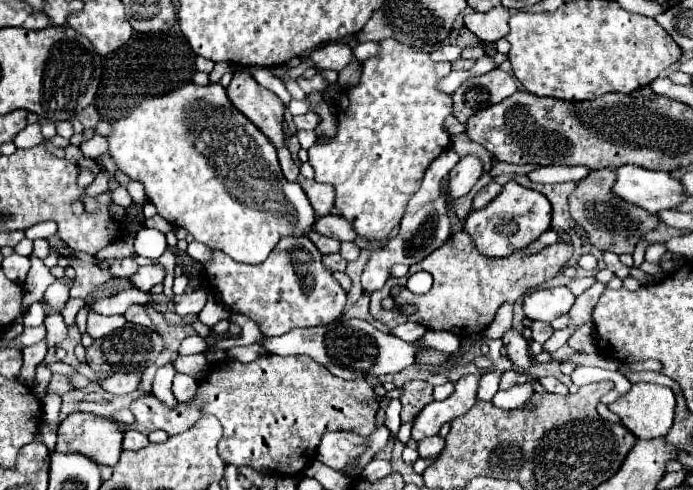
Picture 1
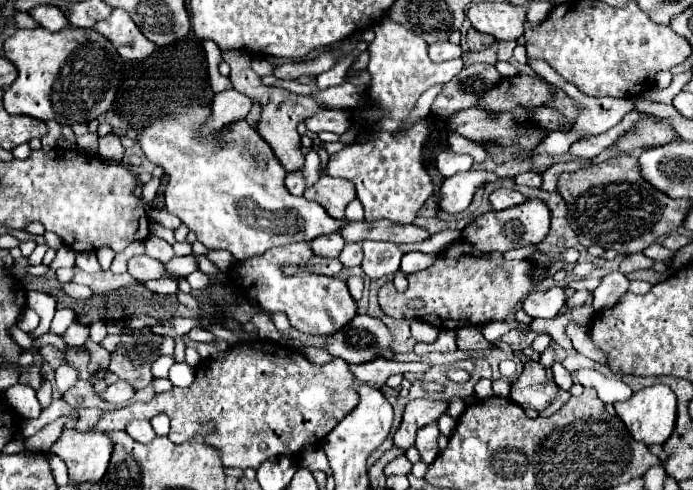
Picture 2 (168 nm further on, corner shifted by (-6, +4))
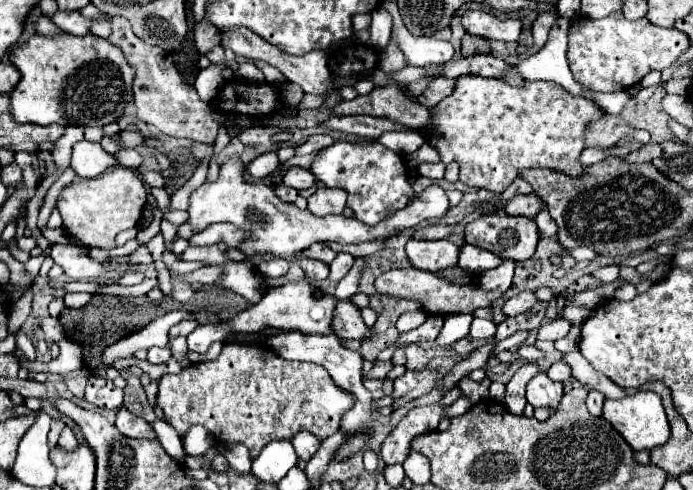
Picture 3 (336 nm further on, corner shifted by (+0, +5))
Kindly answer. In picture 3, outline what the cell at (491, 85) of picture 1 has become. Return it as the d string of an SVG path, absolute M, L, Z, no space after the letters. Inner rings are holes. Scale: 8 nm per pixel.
M434 78L434 80L426 86L426 90L424 90L420 96L416 96L416 100L418 100L422 106L426 106L426 108L434 108L440 100L444 100L446 96L452 94L454 82L456 82L454 78Z

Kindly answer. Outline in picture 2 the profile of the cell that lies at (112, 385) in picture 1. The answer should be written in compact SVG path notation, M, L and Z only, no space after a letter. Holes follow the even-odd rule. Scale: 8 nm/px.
M118 379L114 385L110 385L104 393L100 393L100 397L102 399L106 399L106 401L110 401L110 403L126 403L126 401L130 401L132 397L134 397L134 389L132 389L132 385L130 383L124 383L122 379Z

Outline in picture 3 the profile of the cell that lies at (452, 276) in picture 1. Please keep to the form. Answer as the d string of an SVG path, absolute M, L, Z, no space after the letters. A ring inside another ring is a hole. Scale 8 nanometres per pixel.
M410 268L410 270L390 270L384 272L378 280L376 280L376 290L380 294L390 294L390 296L400 296L400 298L414 298L422 302L422 310L426 312L434 312L434 314L472 314L476 308L488 308L496 298L502 296L502 292L486 292L476 284L476 278L472 276L470 280L466 280L460 286L448 284L446 280L434 276L432 272L424 272L418 268Z

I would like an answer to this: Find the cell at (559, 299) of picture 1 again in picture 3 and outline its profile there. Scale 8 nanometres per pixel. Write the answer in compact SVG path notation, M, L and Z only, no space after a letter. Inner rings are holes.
M524 290L524 292L512 296L510 300L506 300L504 306L502 306L502 312L506 314L506 318L512 318L512 316L518 316L518 314L530 310L530 308L532 308L534 304L538 304L538 302L540 302L540 300L536 298L536 294L534 294L532 290Z

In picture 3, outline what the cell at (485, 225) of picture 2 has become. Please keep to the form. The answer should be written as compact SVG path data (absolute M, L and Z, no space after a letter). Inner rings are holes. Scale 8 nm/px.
M494 212L494 214L482 214L478 220L470 222L466 226L466 244L474 244L478 248L490 250L492 254L500 256L502 260L514 260L514 262L522 262L532 258L536 244L538 244L538 228L534 220L528 218L514 218L508 216L506 212Z

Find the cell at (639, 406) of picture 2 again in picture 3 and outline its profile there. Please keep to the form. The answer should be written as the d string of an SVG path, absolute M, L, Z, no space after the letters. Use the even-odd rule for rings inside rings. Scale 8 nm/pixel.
M636 392L620 400L604 400L602 418L614 426L614 430L628 442L628 446L634 452L652 450L656 446L666 444L670 438L670 426L666 420L666 412L662 408L658 394L654 392Z

